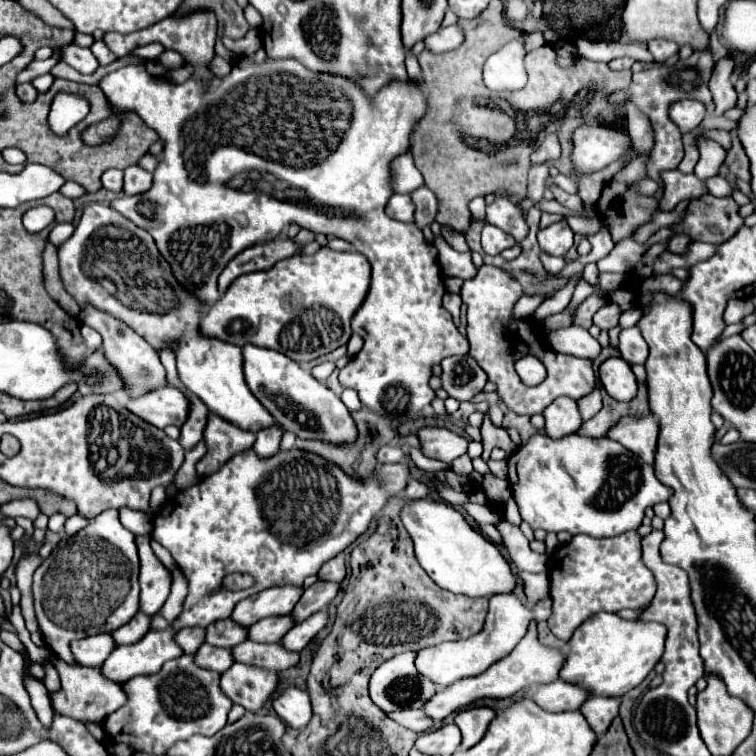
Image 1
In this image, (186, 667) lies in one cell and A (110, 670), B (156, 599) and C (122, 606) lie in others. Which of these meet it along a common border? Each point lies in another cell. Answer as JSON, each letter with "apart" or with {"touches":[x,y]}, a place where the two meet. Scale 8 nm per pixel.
{"A":{"touches":[152,674]},"B":"apart","C":"apart"}

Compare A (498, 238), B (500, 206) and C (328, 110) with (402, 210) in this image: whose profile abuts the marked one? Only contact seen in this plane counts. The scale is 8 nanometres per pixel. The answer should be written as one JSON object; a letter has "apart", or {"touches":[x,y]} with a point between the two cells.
{"A":"apart","B":"apart","C":{"touches":[390,216]}}

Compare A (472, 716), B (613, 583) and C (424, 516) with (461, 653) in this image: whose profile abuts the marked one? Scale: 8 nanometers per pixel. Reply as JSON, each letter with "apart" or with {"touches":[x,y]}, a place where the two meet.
{"A":"apart","B":{"touches":[551,608]},"C":{"touches":[500,593]}}

